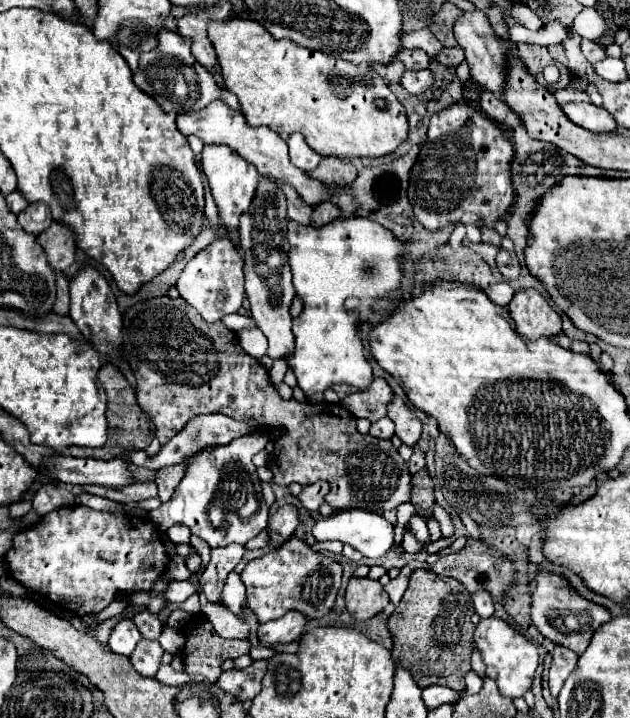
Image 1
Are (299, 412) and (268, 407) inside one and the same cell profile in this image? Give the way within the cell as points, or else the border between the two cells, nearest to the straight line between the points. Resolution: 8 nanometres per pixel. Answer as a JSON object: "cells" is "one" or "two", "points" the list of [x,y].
{"cells":"one","points":[[283,407]]}

